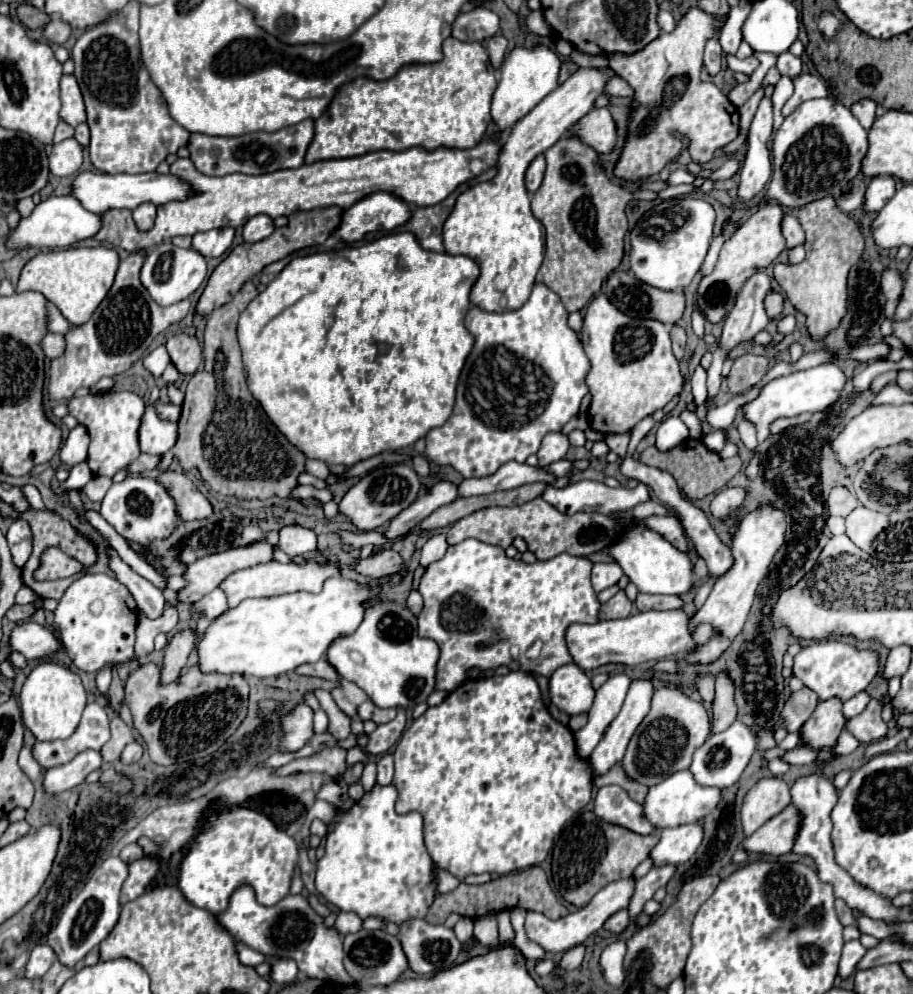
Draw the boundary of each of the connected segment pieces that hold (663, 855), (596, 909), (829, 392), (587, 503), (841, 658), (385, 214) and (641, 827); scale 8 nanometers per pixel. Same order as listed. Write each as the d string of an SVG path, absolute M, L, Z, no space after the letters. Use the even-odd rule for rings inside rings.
M688 823L674 829L662 829L660 841L650 851L654 867L686 863L702 843L702 825Z
M628 877L628 879L618 879L618 881L610 883L610 885L606 885L602 891L598 891L598 893L592 897L592 901L590 901L586 907L582 907L582 909L578 909L578 911L574 911L574 913L568 913L568 915L562 917L562 919L552 921L552 919L548 919L548 917L542 915L542 913L528 911L528 915L526 915L526 925L524 925L526 935L528 935L530 941L538 943L544 951L550 951L550 953L560 953L560 951L572 949L572 947L584 943L584 941L586 941L590 935L594 935L598 929L602 929L604 921L606 921L612 913L616 913L616 911L620 911L620 909L626 909L632 893L634 893L634 879Z
M826 363L826 365L814 367L814 369L806 369L806 371L798 371L798 373L792 373L788 377L780 377L780 379L770 381L752 403L746 403L742 407L742 413L748 421L758 425L756 427L758 443L762 443L768 437L768 427L774 419L794 417L800 413L816 413L816 411L830 407L840 397L846 381L848 381L848 377L834 363Z
M578 481L568 483L562 489L548 485L542 493L542 499L566 515L578 511L612 513L630 511L634 505L650 499L650 491L644 483L638 483L638 487L630 491L626 487L608 487L600 481Z
M818 639L800 649L800 653L794 657L792 671L808 689L816 691L822 701L836 697L844 703L850 697L862 693L874 681L880 671L878 659L878 651L856 649L854 645L838 639Z
M372 193L344 211L336 237L352 243L370 231L394 231L410 219L410 205L392 193Z
M606 785L598 789L594 797L594 813L608 823L622 825L640 835L650 835L656 831L654 825L646 821L642 805L632 801L618 785Z

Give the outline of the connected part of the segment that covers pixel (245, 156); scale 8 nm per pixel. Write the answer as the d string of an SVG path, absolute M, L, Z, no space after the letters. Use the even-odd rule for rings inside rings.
M304 119L296 125L278 129L274 133L256 131L240 137L210 137L202 133L192 133L188 141L188 151L194 167L204 175L228 175L228 173L246 173L262 175L278 169L292 169L304 163L306 149L314 137L314 121Z

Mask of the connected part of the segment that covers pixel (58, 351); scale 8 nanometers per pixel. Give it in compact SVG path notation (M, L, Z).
M48 333L42 341L42 347L44 347L44 353L48 359L54 359L54 357L60 357L66 349L66 341L64 341L64 335L58 335L58 333Z

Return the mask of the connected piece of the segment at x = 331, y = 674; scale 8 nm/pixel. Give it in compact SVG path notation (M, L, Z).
M322 657L322 659L316 661L316 663L300 665L300 667L296 669L296 673L300 673L300 675L312 675L312 677L322 677L322 679L330 679L330 681L340 681L338 671L326 661L326 657Z

